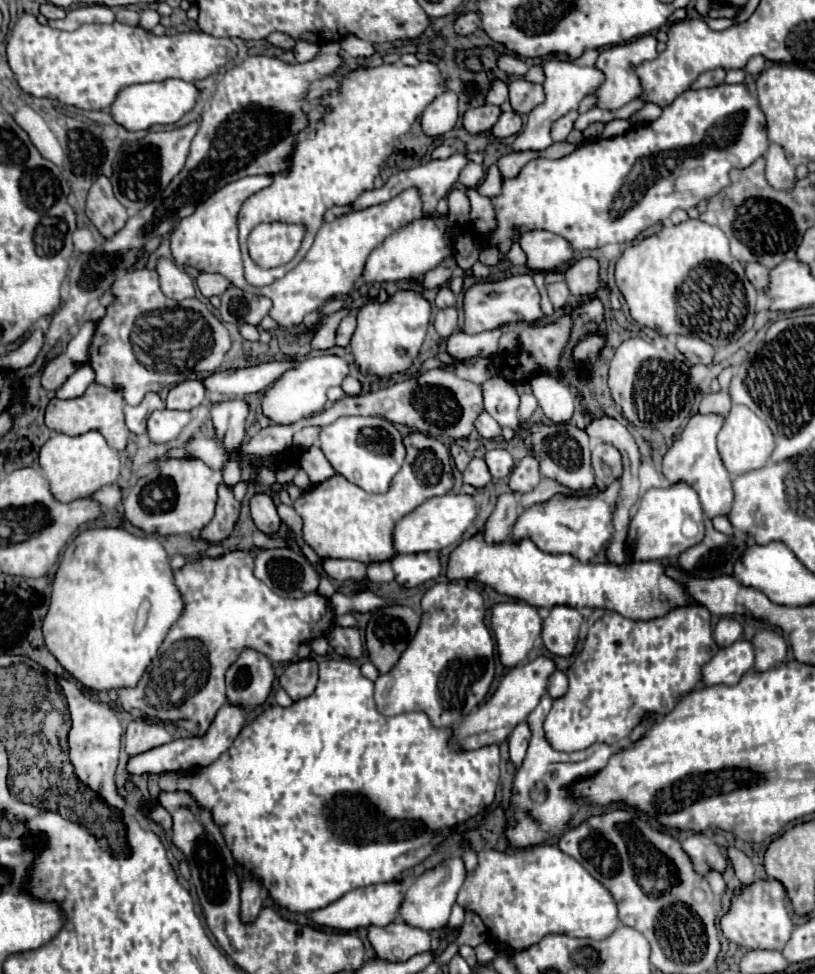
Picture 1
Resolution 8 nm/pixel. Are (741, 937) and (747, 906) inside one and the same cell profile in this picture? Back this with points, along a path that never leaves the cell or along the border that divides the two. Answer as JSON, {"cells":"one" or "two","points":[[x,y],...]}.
{"cells":"one","points":[[744,923]]}

